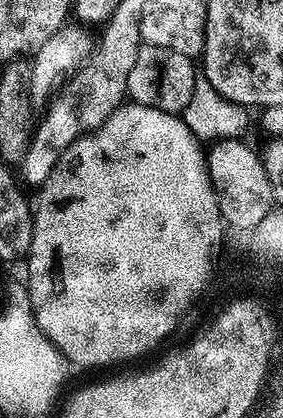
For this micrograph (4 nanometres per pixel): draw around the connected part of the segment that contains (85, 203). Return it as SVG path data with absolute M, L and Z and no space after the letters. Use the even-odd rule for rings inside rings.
M129 100L120 106L116 106L114 110L106 116L105 121L97 127L96 130L82 134L80 138L70 144L66 150L61 153L61 158L53 165L51 176L47 176L47 180L39 187L41 194L35 198L35 209L33 211L33 239L31 240L31 248L27 255L27 263L29 262L29 286L27 285L27 297L29 305L33 308L33 319L39 324L39 328L43 331L52 342L57 346L57 349L65 355L69 362L103 362L114 359L115 356L123 356L131 354L131 346L149 346L149 338L157 338L157 330L165 330L167 324L172 324L173 317L181 312L181 296L185 294L185 290L189 288L189 284L193 280L203 280L205 278L205 250L213 250L213 242L215 240L215 207L213 206L213 195L216 190L213 189L213 184L209 180L209 171L207 169L207 158L203 153L202 143L186 124L184 117L169 114L166 110L160 110L154 106L144 106L138 102Z

